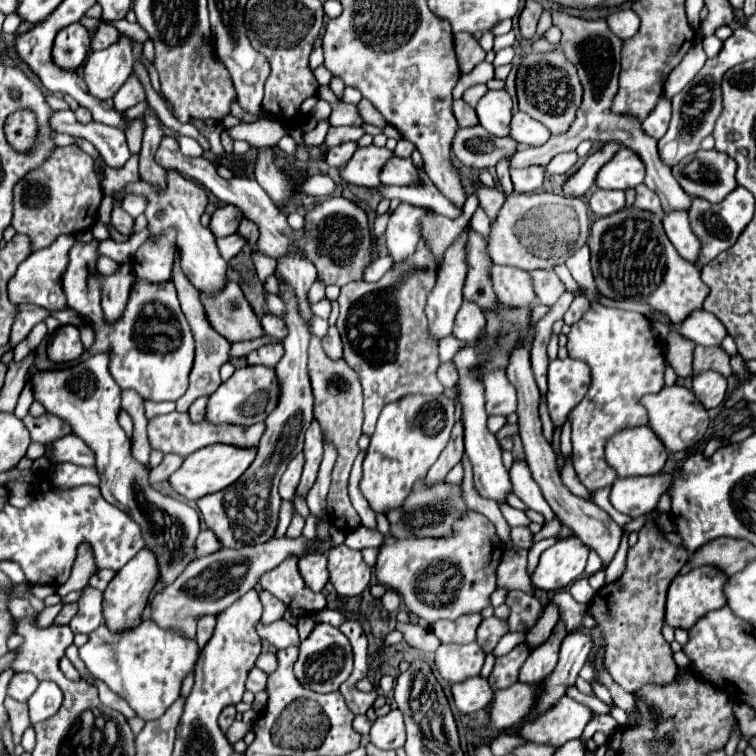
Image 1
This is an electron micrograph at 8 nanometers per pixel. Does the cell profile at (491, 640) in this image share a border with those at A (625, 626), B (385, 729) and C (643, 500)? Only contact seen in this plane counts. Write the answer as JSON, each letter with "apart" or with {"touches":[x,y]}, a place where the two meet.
{"A":"apart","B":"apart","C":"apart"}

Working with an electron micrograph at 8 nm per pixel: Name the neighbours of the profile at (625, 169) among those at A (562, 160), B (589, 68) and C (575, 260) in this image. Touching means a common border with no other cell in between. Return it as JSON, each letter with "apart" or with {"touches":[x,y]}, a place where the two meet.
{"A":"apart","B":{"touches":[639,159]},"C":"apart"}

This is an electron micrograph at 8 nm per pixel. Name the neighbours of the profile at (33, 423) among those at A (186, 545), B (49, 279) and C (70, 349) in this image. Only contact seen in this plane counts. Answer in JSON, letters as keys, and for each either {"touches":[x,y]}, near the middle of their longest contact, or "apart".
{"A":{"touches":[62,418]},"B":"apart","C":"apart"}

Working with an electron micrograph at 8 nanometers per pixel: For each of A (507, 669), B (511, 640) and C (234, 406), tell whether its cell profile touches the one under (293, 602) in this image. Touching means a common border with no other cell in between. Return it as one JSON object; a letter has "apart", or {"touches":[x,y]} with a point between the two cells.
{"A":"apart","B":"apart","C":"apart"}

